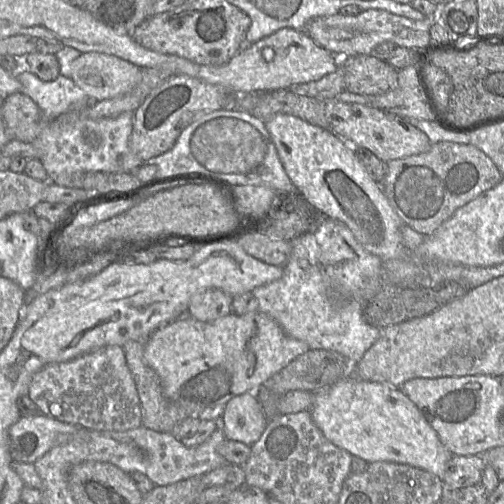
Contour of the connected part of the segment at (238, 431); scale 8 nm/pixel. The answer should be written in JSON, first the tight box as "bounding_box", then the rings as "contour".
{"bounding_box":[222,392,267,446],"contour":[[[254,392],[237,395],[222,407],[222,430],[226,439],[251,446],[259,440],[267,424]]]}

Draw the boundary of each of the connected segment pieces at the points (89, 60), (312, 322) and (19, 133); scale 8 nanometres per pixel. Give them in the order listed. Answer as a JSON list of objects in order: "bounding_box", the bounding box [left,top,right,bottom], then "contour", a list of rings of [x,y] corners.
[{"bounding_box":[71,52,141,101],"contour":[[[85,52],[71,63],[73,82],[98,101],[130,92],[141,78],[141,68],[112,54]]]},{"bounding_box":[252,217,385,365],"contour":[[[329,217],[326,218],[316,230],[305,233],[290,241],[290,243],[292,246],[291,254],[288,261],[283,266],[282,277],[278,280],[258,286],[252,290],[253,295],[258,300],[258,310],[274,319],[288,336],[307,343],[310,349],[337,352],[348,358],[353,365],[356,365],[361,360],[365,352],[379,339],[381,335],[381,329],[369,324],[365,319],[365,307],[385,285],[381,259],[366,251],[344,223]]]},{"bounding_box":[1,92,49,143],"contour":[[[22,92],[7,96],[1,109],[5,127],[13,139],[31,143],[49,124],[42,118],[37,104]]]}]

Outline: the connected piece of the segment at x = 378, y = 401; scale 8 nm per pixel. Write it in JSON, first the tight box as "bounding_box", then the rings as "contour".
{"bounding_box":[309,374,453,483],"contour":[[[352,374],[315,391],[309,412],[323,435],[352,456],[368,463],[406,464],[428,471],[444,483],[446,465],[453,455],[442,444],[423,413],[400,388],[388,383],[361,380]]]}

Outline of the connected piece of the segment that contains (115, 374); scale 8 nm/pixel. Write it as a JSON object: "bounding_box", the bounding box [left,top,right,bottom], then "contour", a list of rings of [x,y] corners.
{"bounding_box":[28,345,142,431],"contour":[[[108,345],[102,348],[98,348],[84,355],[81,355],[70,361],[51,363],[44,366],[42,369],[40,369],[38,372],[34,374],[30,383],[28,394],[30,398],[36,403],[40,411],[40,414],[43,414],[50,418],[54,418],[62,422],[73,424],[78,427],[83,427],[86,429],[96,431],[126,431],[142,426],[142,410],[136,385],[131,375],[131,372],[127,366],[124,350],[121,346],[118,345]]]}

